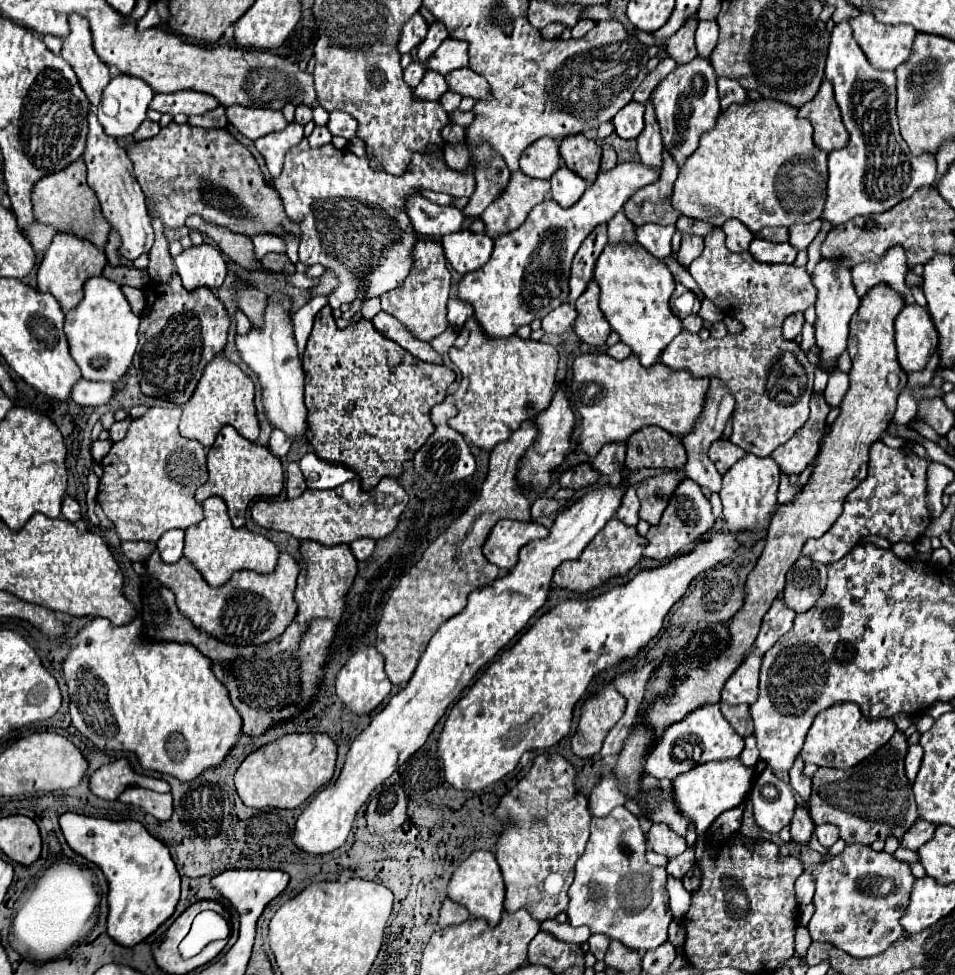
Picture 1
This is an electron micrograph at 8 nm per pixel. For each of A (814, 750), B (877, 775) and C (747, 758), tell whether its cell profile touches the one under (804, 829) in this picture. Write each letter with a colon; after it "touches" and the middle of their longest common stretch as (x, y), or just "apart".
A: apart
B: touches (811, 817)
C: apart

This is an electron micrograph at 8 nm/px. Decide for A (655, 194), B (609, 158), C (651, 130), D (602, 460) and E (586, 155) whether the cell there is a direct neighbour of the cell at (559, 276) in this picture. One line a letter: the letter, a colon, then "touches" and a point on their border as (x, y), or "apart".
A: touches (643, 187)
B: touches (610, 168)
C: touches (650, 164)
D: apart
E: touches (596, 178)

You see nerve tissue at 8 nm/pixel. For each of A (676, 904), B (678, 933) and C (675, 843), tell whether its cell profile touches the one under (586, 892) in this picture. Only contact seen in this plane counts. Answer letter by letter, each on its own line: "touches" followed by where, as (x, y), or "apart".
A: touches (668, 898)
B: touches (668, 929)
C: touches (645, 839)

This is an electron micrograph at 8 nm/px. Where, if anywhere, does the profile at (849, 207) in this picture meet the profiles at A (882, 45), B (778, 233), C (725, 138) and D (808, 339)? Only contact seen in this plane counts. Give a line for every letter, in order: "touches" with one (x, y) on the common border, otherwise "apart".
A: touches (859, 45)
B: apart
C: touches (826, 186)
D: apart

